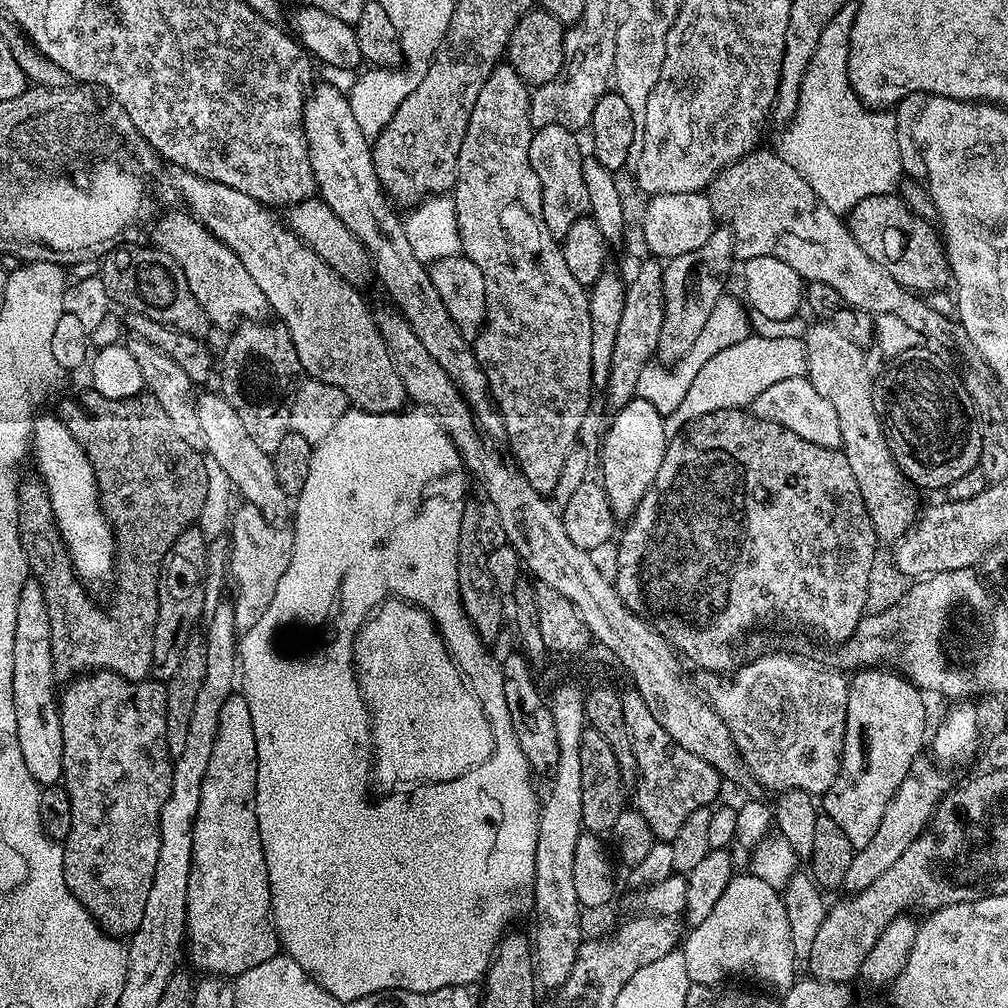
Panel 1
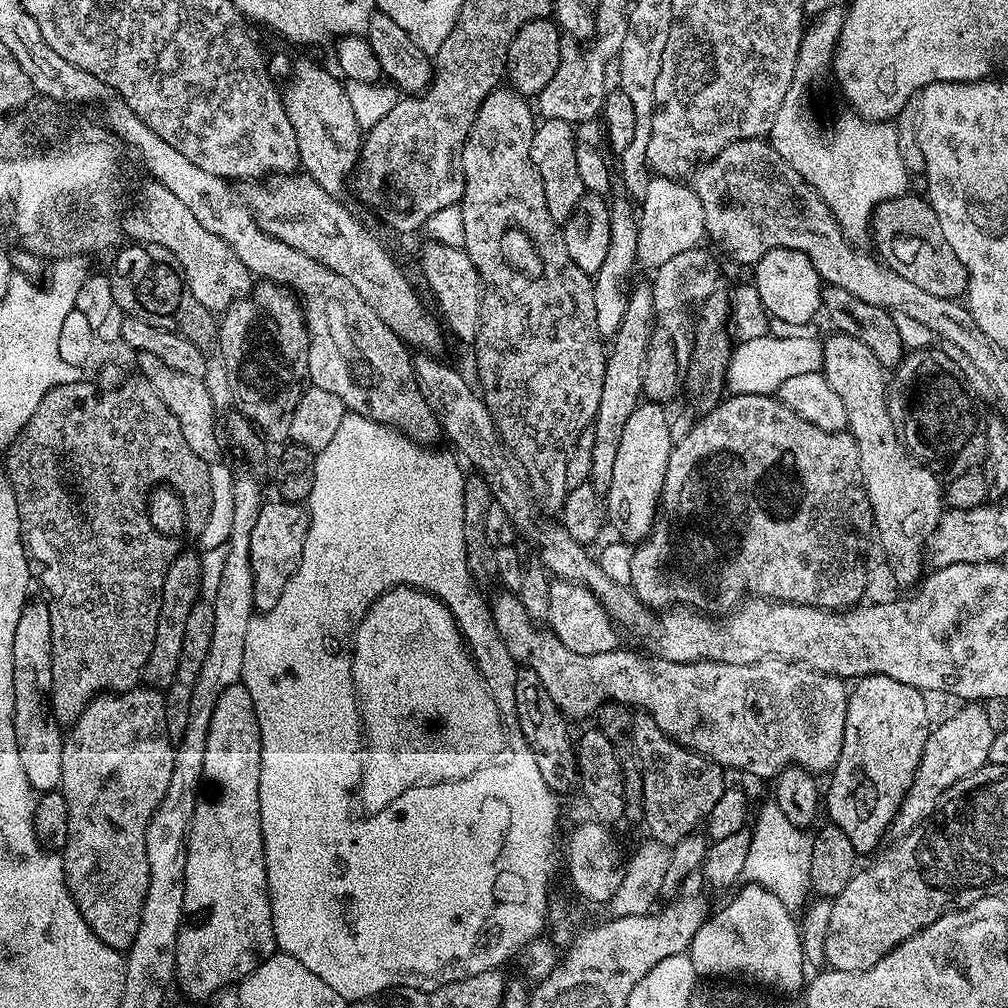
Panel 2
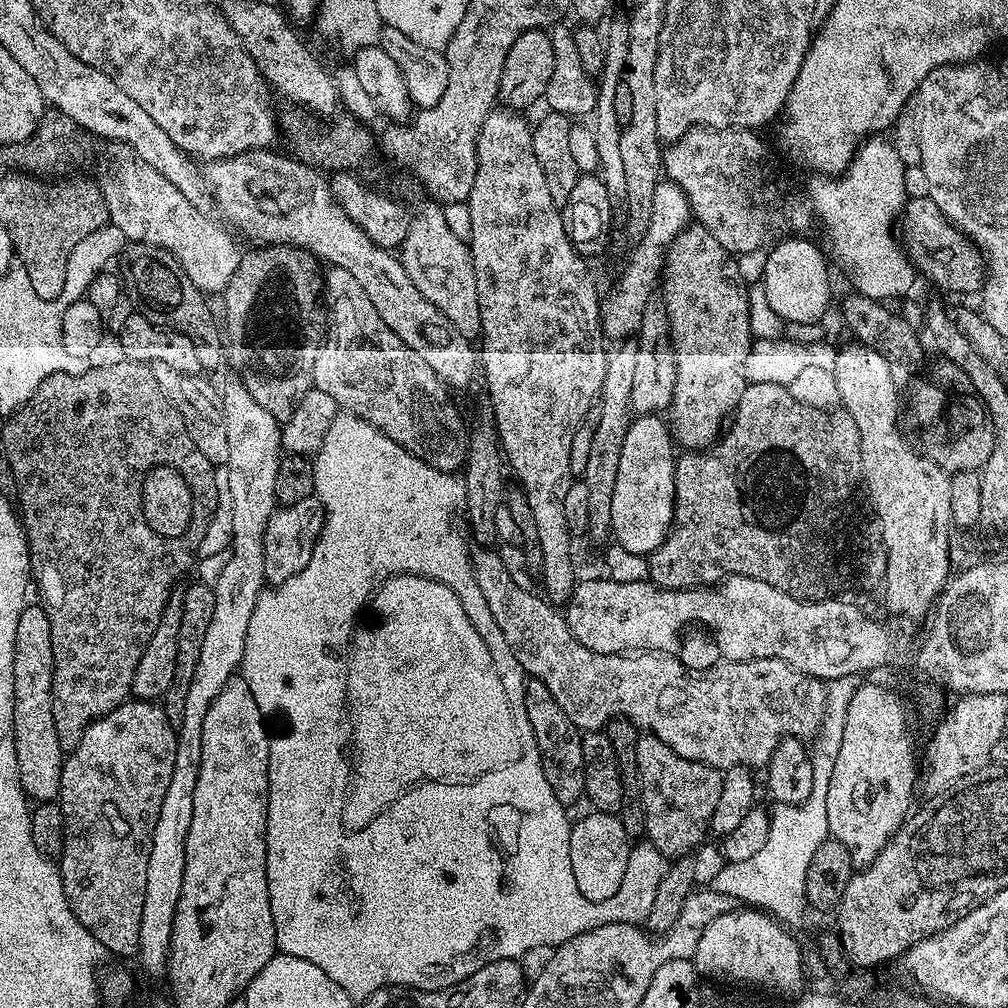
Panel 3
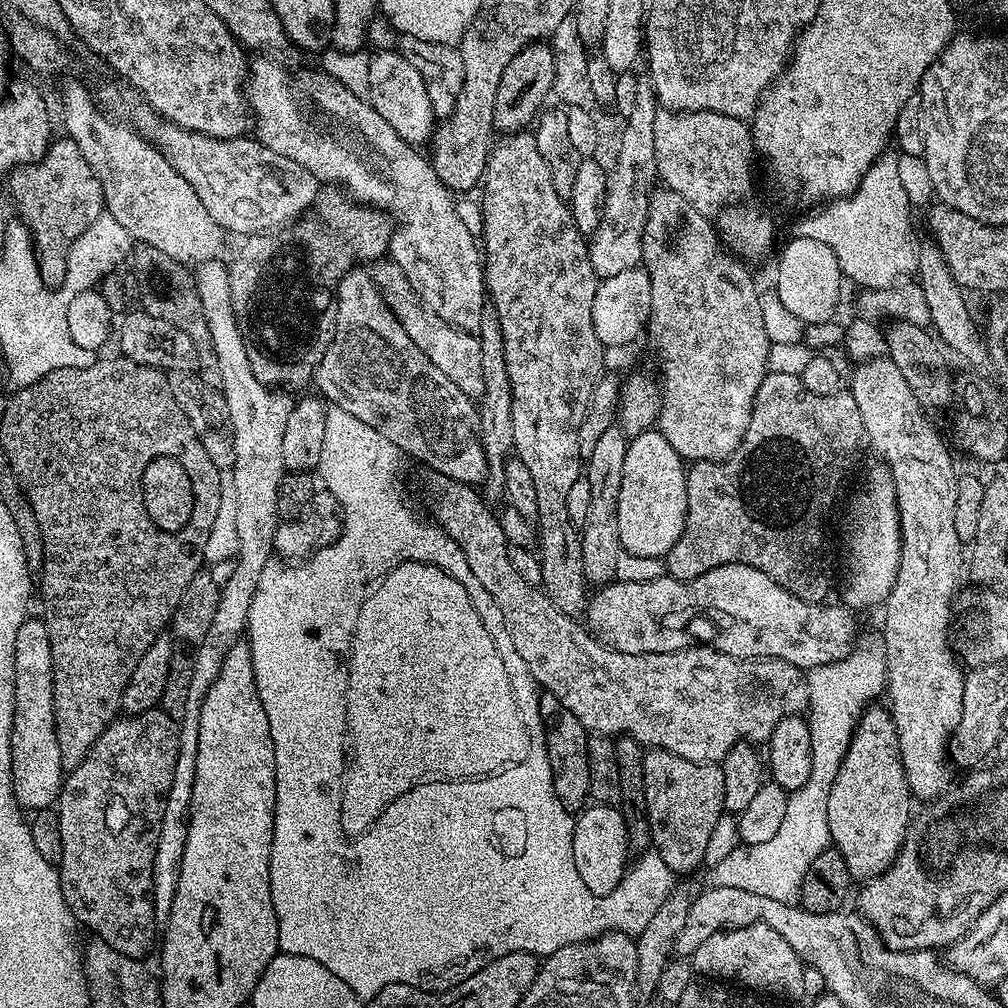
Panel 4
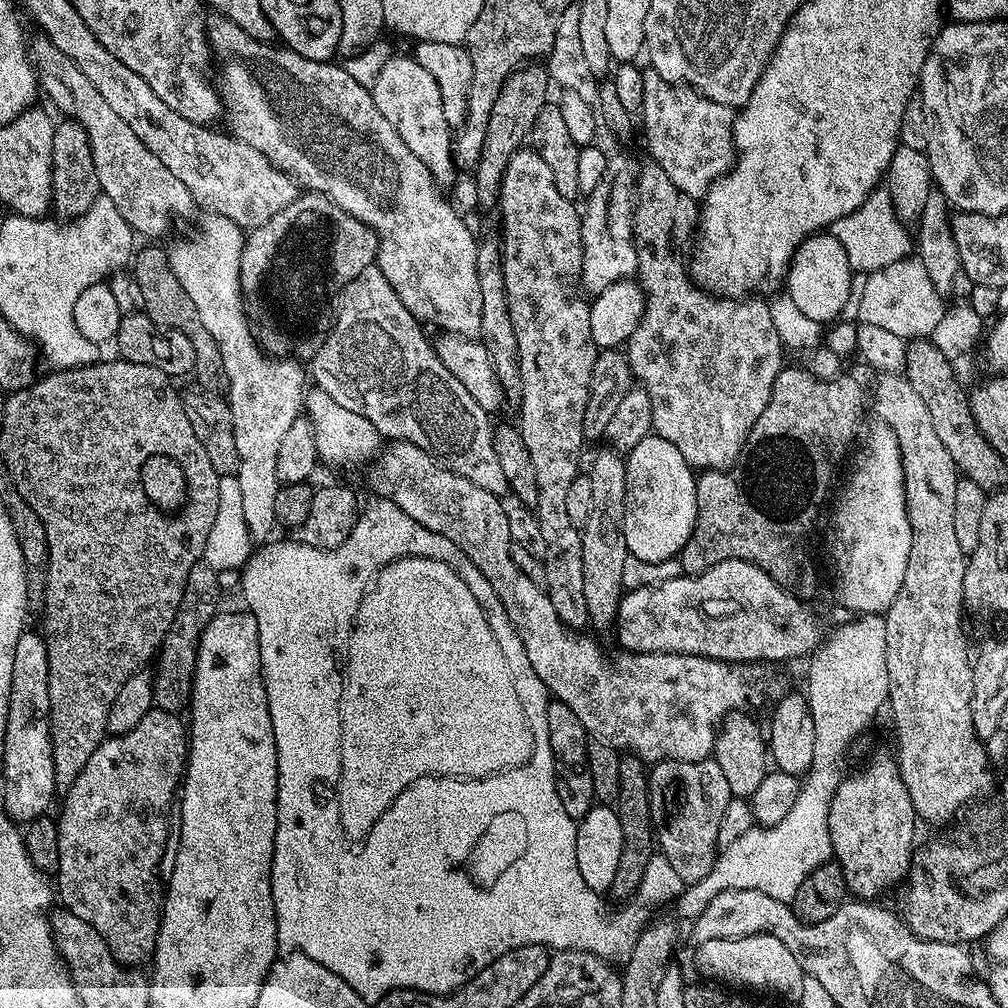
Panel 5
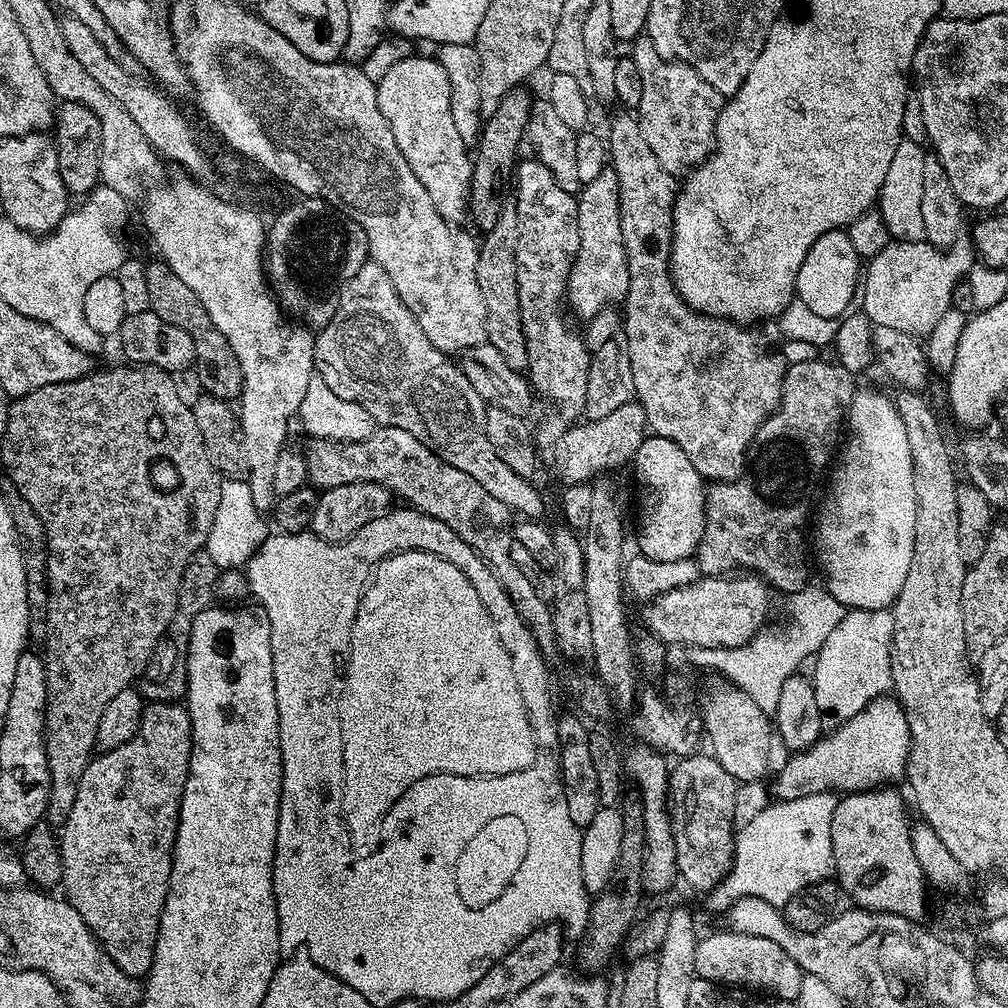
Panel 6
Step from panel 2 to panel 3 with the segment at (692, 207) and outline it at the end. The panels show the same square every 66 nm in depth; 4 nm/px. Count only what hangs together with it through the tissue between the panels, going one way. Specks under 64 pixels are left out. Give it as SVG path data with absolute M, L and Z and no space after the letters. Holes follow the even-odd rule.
M661 180L654 188L651 199L650 220L643 235L637 239L636 246L625 266L617 284L617 290L601 301L600 322L605 337L617 340L627 339L639 329L641 316L653 299L652 292L661 279L664 256L669 246L691 223L692 215L688 199L678 185L669 180Z

